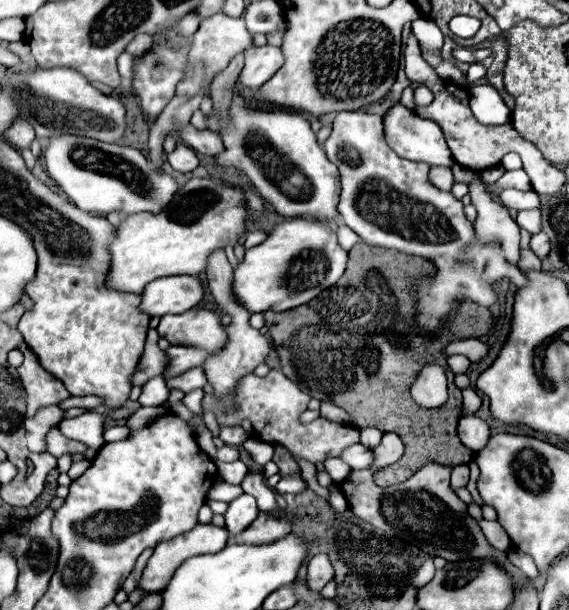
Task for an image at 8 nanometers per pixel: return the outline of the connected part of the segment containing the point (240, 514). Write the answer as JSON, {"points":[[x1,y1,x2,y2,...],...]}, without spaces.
{"points":[[246,493,240,495,230,503,224,517,226,517,226,529,230,531,230,535,240,535,258,517,256,499,252,499,252,495,246,495]]}

